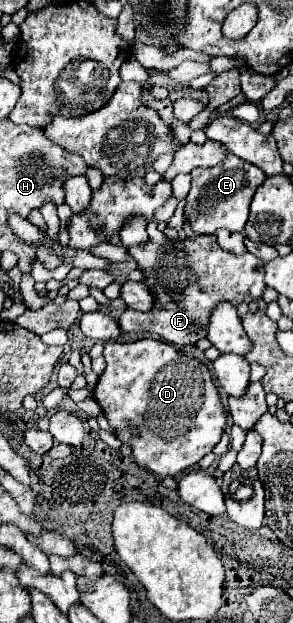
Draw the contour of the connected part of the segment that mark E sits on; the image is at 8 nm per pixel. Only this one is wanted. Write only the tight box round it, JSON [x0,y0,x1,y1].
[184,153,266,235]

